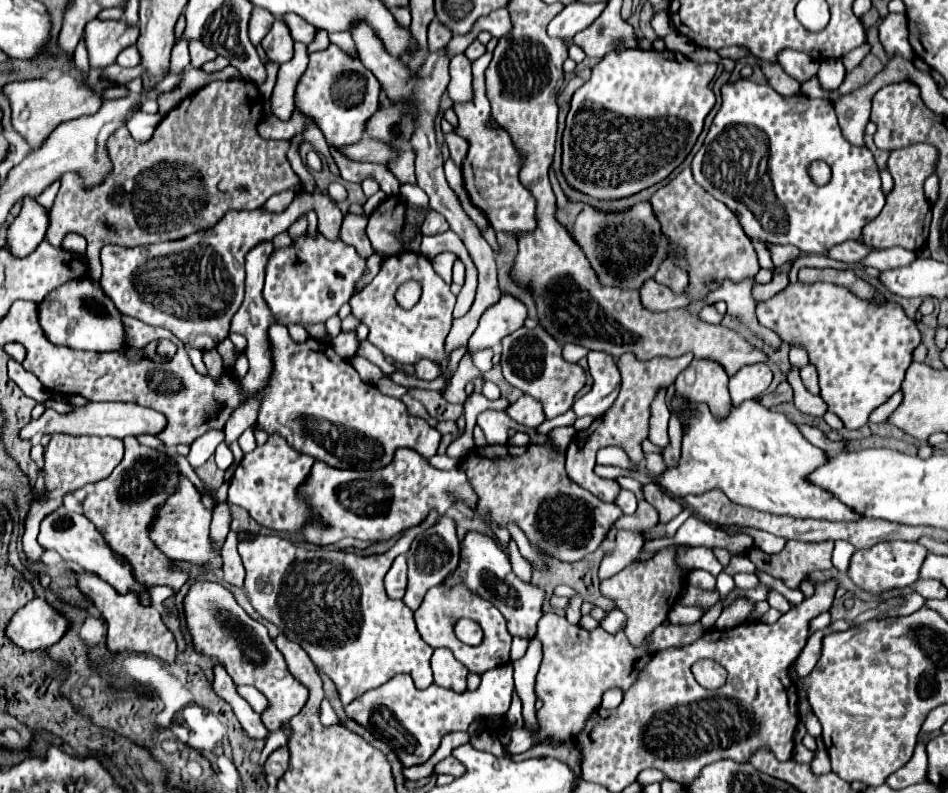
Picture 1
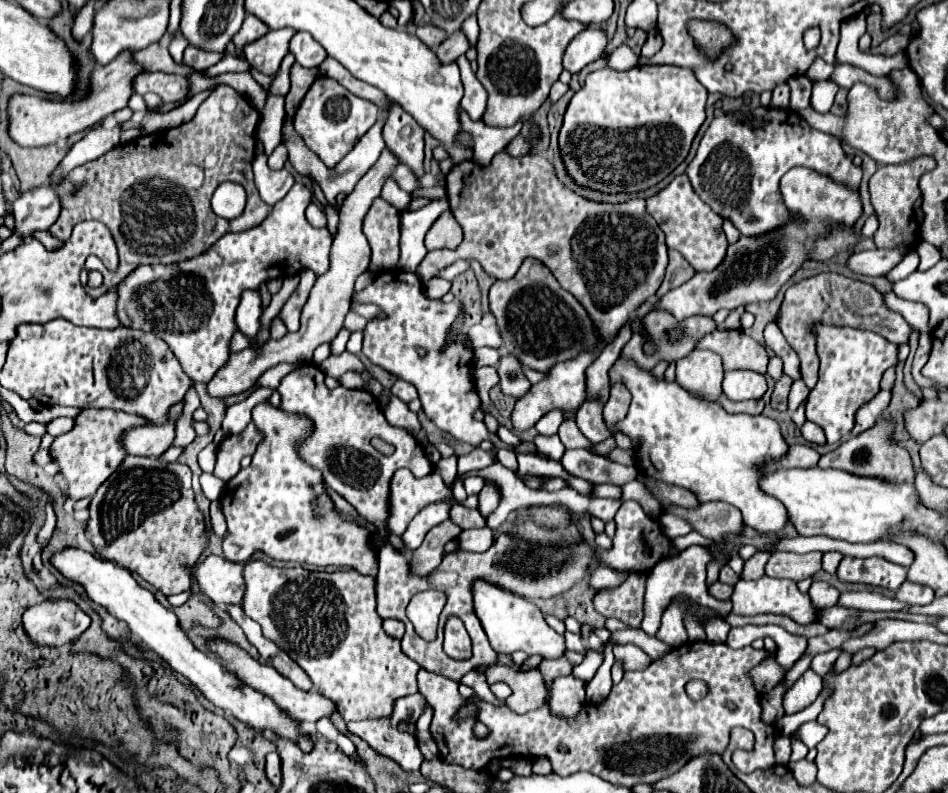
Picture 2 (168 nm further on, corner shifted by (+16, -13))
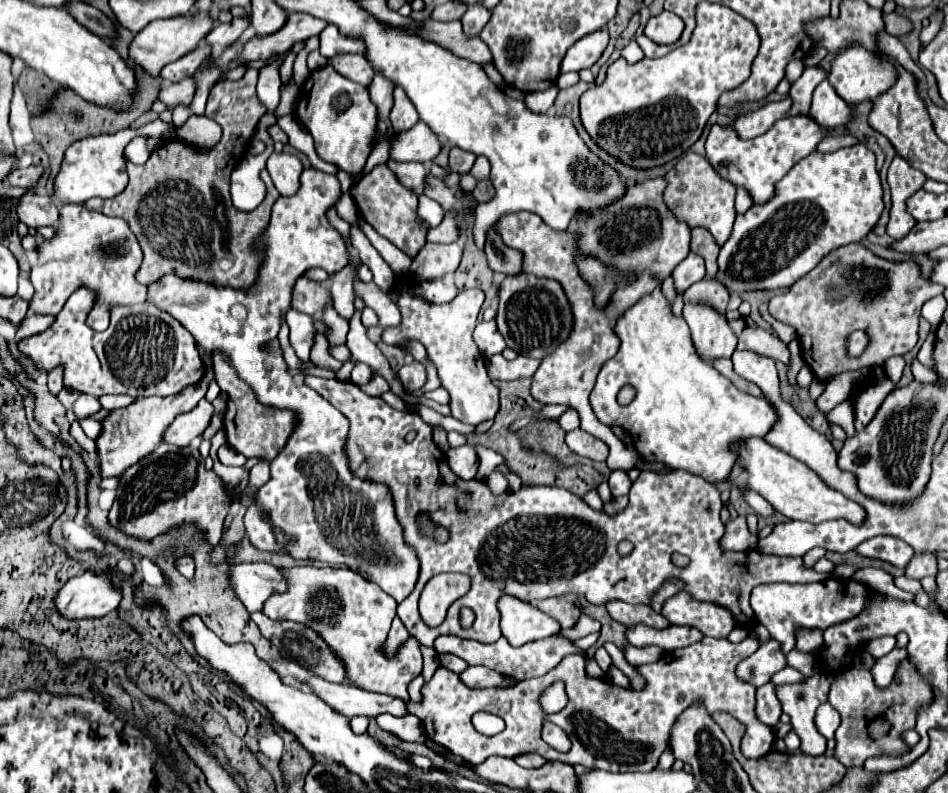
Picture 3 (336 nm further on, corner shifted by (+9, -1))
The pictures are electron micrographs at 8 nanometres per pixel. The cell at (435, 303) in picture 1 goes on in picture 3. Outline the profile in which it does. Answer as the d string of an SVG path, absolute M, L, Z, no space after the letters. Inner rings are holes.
M401 280L395 284L395 288L399 294L397 306L401 306L401 324L385 328L381 336L383 342L391 346L399 346L401 350L407 348L409 340L417 340L425 346L427 358L435 366L437 376L441 380L441 388L449 392L449 398L451 398L449 408L453 418L473 426L489 418L495 418L497 406L499 406L499 390L487 376L485 356L479 352L473 340L477 316L485 300L483 290L469 288L459 292L447 304L433 304L413 292L415 284L411 280Z

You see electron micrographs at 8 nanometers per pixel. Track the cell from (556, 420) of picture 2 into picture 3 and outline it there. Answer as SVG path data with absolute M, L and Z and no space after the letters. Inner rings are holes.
M569 408L569 410L565 410L565 412L557 418L557 424L559 424L565 432L575 430L575 428L579 428L579 416L577 416L577 412L575 412L573 408Z

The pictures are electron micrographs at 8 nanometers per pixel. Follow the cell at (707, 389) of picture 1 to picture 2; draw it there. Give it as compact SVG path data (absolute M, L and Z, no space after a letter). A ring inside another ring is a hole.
M694 348L688 356L678 360L676 382L690 392L704 394L710 400L718 400L722 394L722 360L710 350Z

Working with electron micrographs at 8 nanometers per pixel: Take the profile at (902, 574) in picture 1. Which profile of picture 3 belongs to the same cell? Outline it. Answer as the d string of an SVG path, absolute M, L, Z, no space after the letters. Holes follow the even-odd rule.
M875 536L875 538L859 544L859 548L855 548L855 552L861 556L867 556L867 558L889 562L897 568L905 568L909 564L909 560L913 558L913 548L893 536Z

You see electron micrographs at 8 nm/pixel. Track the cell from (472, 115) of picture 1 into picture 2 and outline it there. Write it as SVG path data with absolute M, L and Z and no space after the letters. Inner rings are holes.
M500 152L494 156L488 168L478 166L472 160L462 162L450 170L446 180L448 180L446 192L448 192L450 210L464 230L464 240L456 250L428 252L420 262L420 266L416 268L416 276L422 282L428 282L436 278L440 270L448 268L460 258L466 258L466 260L478 260L486 270L486 274L498 280L510 280L526 258L540 260L556 276L560 286L566 292L572 292L572 296L586 308L596 328L598 344L592 350L580 352L576 358L568 362L554 364L548 370L548 376L544 380L534 384L530 392L526 392L520 400L516 400L516 408L512 412L512 424L516 430L524 432L554 408L562 412L576 412L586 400L586 368L616 338L618 330L622 328L622 324L628 322L632 312L650 296L654 296L662 284L666 264L668 264L668 248L664 242L664 232L660 230L656 220L648 214L644 198L632 198L622 204L592 202L588 198L582 198L558 180L554 166L546 158L536 154L512 158L506 152Z

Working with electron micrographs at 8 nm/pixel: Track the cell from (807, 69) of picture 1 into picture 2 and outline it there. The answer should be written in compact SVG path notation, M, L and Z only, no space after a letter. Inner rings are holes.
M792 76L788 80L790 86L790 108L810 108L810 96L812 96L812 82L806 76Z

